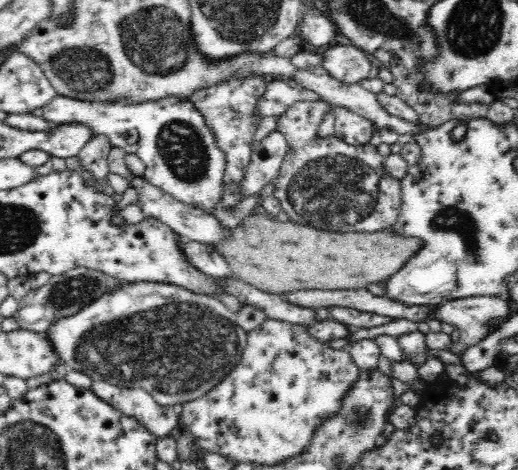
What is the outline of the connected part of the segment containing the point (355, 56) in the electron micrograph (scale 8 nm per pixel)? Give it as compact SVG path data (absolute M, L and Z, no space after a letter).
M337 44L327 46L319 50L321 54L321 64L329 75L341 82L351 84L359 83L371 70L369 60L362 55L359 47Z

